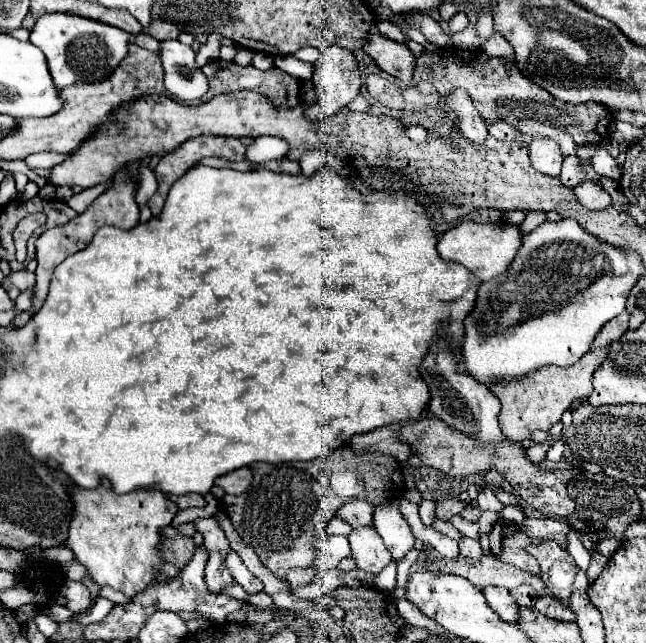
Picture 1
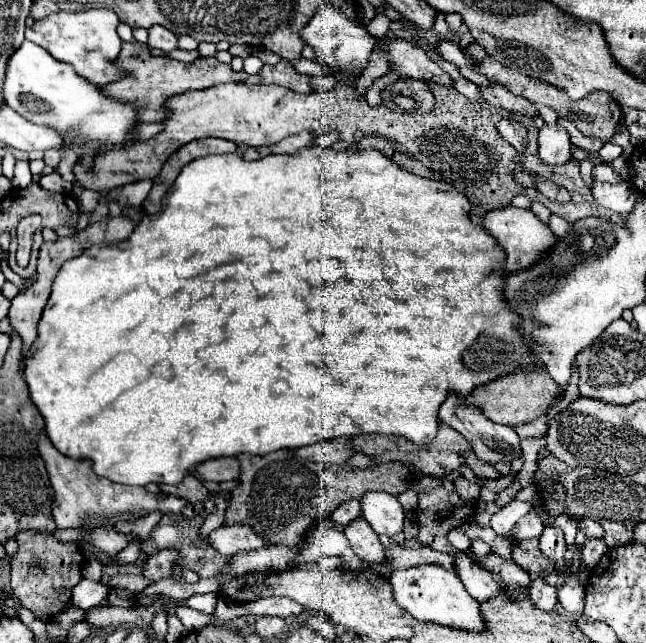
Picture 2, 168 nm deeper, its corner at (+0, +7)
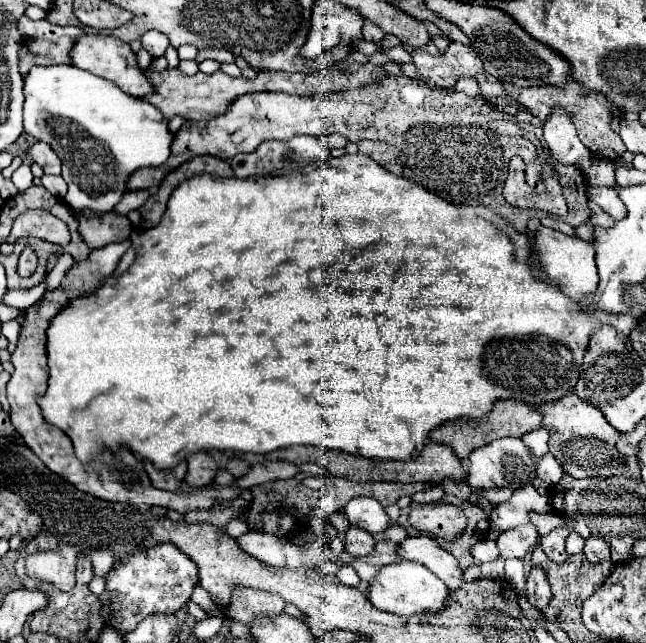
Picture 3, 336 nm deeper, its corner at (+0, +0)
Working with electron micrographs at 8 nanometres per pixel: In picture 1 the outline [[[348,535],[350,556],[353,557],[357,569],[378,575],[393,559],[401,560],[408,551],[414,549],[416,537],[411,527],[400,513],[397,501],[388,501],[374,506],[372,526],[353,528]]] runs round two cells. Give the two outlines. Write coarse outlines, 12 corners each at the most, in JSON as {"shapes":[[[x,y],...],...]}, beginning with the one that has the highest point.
{"shapes":[[[397,501],[374,506],[372,527],[393,559],[414,549],[416,537]],[[372,526],[352,530],[356,568],[374,576],[393,560]]]}

